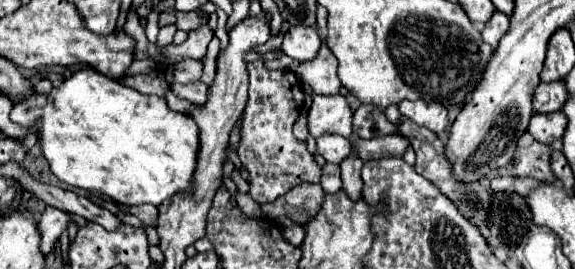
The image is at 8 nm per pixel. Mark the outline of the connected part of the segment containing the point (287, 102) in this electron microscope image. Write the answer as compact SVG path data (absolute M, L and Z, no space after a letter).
M261 60L251 62L247 70L249 102L245 108L241 144L237 152L251 178L249 196L255 202L265 204L277 200L303 182L317 184L321 178L321 168L313 154L307 150L307 144L299 142L291 132L303 106L303 92L297 76L291 70L267 70Z

